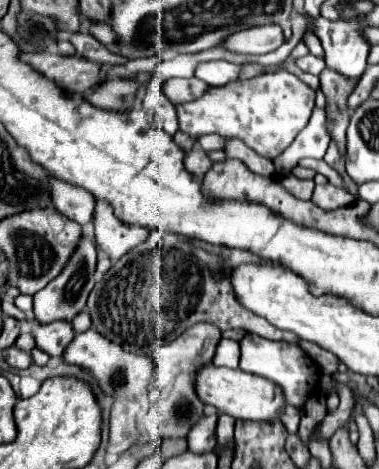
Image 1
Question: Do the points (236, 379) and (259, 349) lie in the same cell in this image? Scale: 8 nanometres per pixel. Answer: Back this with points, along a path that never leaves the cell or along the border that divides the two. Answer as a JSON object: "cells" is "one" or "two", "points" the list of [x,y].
{"cells":"two","points":[[239,367],[244,372],[271,380],[283,392],[287,403]]}

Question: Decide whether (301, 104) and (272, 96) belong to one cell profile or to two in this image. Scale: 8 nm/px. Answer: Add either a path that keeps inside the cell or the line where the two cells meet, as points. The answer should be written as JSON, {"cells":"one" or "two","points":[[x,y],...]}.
{"cells":"one","points":[[292,104]]}

